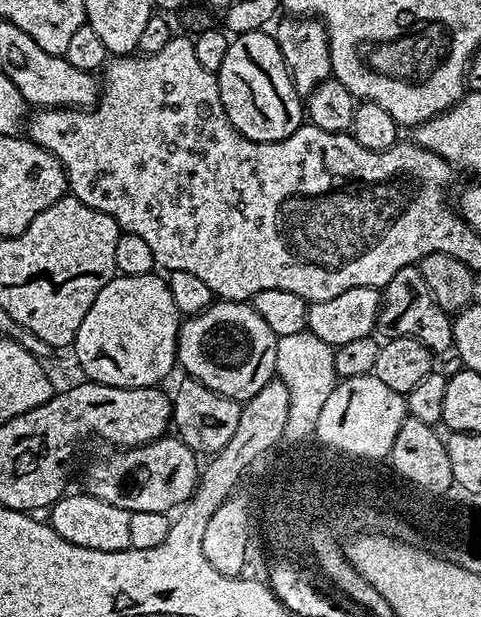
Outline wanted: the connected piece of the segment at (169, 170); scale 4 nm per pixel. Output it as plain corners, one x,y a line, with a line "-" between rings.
180,34
173,35
166,46
157,52
129,54
113,59
103,69
102,75
104,80
102,76
100,95
94,106
87,110
46,108
37,111
37,116
27,121
26,136
56,155
64,168
71,195
102,214
110,214
110,218
114,218
123,231
133,232
138,234
138,238
143,238
146,246
150,246
150,254
154,254
157,265
161,269
164,267
165,273
186,270
186,274
202,278
202,282
210,286
213,297
222,300
248,302
262,290
290,290
290,294
298,294
305,302
315,302
338,298
338,294
346,294
346,290
355,288
382,290
390,278
398,274
398,270
415,265
426,254
448,254
448,211
453,208
448,200
448,187
452,184
454,168
447,160
422,145
397,142
392,148
375,152
363,148
348,132
322,130
310,122
301,124
299,130
285,140
275,140
269,144
247,140
230,122
222,106
217,73
206,70
206,66
198,62
192,40

